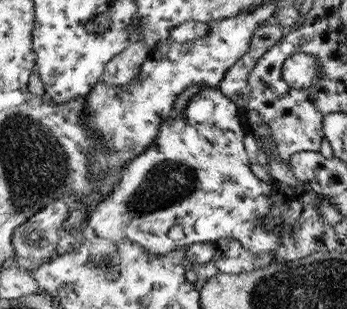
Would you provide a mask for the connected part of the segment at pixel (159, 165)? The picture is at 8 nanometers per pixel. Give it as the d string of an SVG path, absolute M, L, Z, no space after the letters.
M203 87L191 98L184 112L173 113L171 117L168 117L168 120L165 120L160 125L159 136L156 138L156 141L144 153L130 161L127 168L121 172L121 181L114 186L112 194L105 196L101 202L97 202L95 210L90 209L89 215L85 219L85 225L93 229L97 236L110 240L112 243L120 242L124 239L132 239L133 242L140 243L149 254L167 254L168 252L179 250L182 246L189 247L191 244L195 244L195 242L210 242L213 244L213 242L224 240L225 238L236 238L243 243L245 250L250 250L251 252L270 252L270 250L275 250L280 245L279 235L264 227L264 218L272 209L273 185L259 180L251 172L248 157L250 141L239 123L237 112L239 112L239 106L217 87Z

